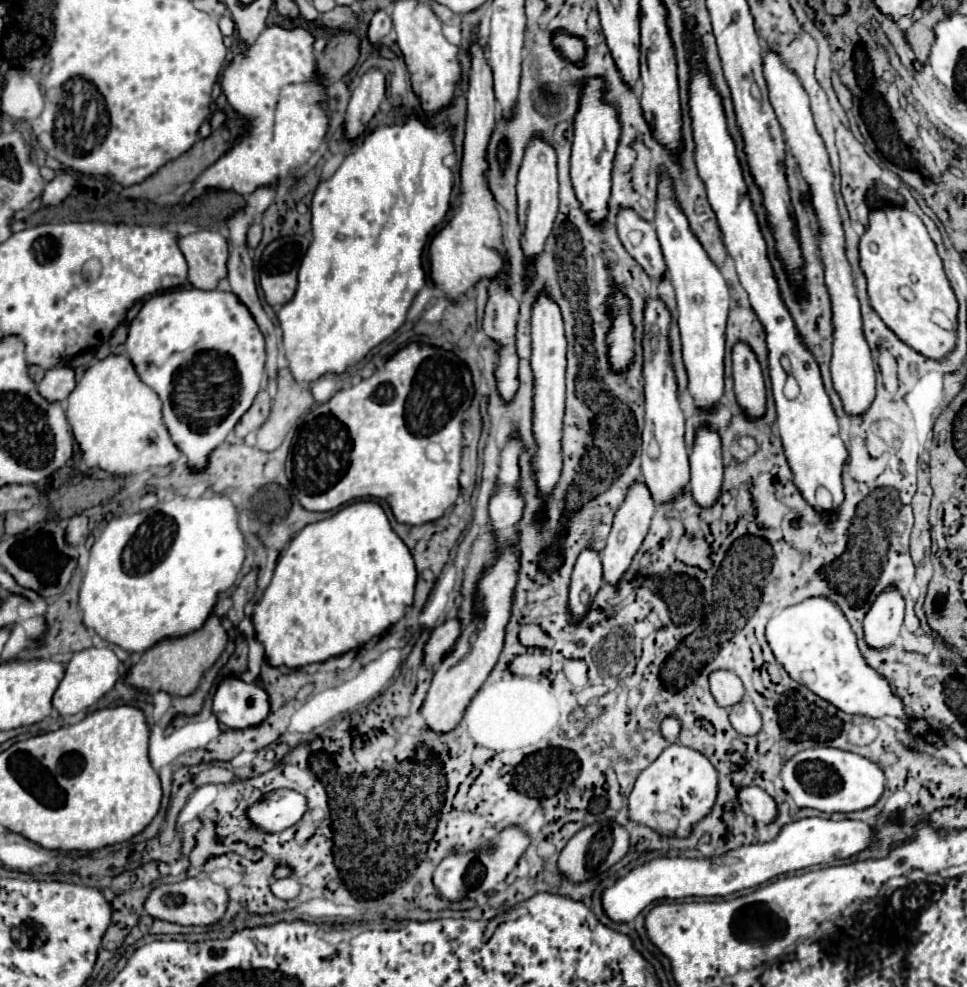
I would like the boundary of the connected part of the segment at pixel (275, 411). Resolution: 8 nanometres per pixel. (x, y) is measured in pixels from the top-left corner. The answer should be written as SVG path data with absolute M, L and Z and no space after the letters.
M288 368L278 372L278 394L272 402L272 412L268 420L258 430L256 448L264 452L276 450L286 432L294 426L294 422L314 404L310 390L302 388L290 374Z

